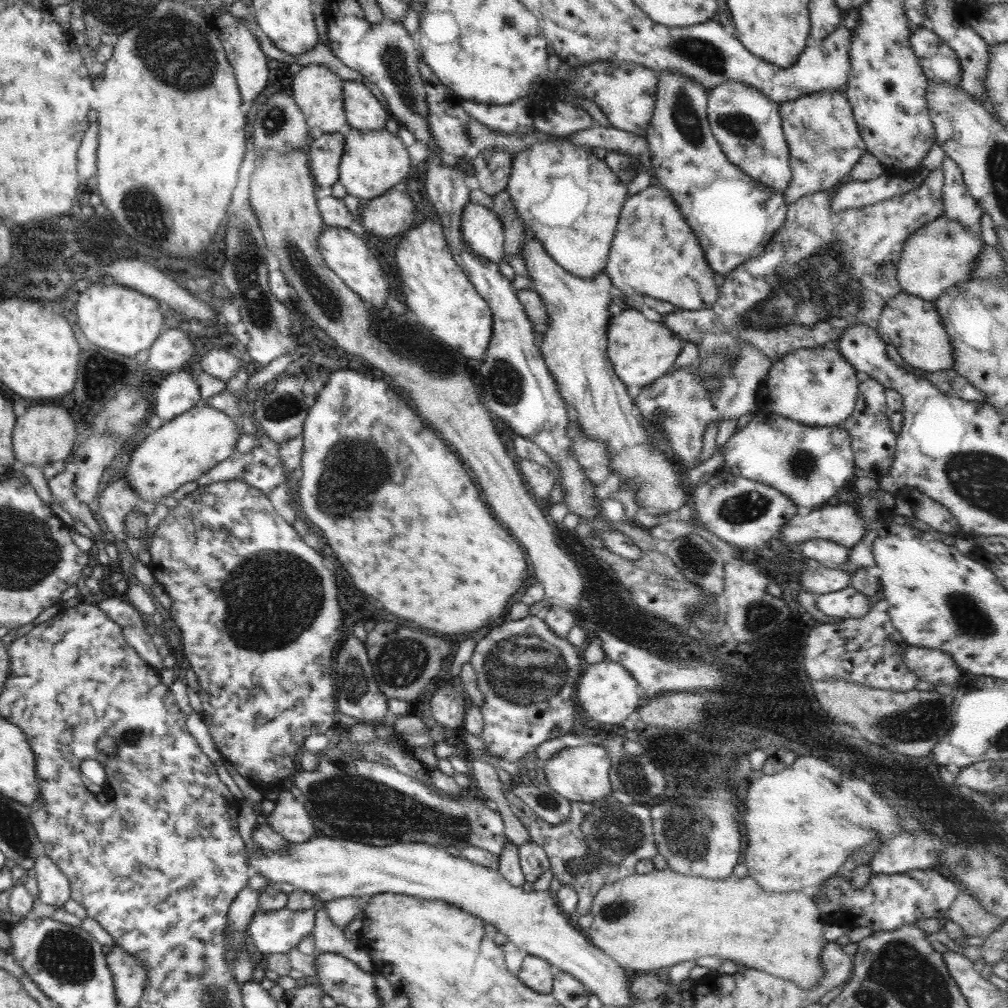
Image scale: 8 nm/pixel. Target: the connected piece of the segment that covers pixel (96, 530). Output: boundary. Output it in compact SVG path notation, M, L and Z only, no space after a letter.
M69 464L65 465L56 476L47 479L53 502L68 512L70 516L73 516L74 519L78 518L84 522L94 537L100 536L101 530L98 521L94 519L88 505L84 504L75 494L74 479L75 471Z

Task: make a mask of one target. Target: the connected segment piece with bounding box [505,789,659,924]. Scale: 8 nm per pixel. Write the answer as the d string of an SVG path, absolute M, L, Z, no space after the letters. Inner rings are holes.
M508 789L505 791L505 799L531 840L546 852L554 878L558 878L562 885L574 888L578 903L576 910L570 913L572 924L591 911L595 895L604 885L634 874L639 860L652 860L659 853L649 806L636 802L624 804L612 795L593 803L571 801L568 818L560 824L550 824L534 814L525 802Z

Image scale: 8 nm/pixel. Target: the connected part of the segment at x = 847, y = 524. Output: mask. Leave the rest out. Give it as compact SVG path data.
M838 504L836 506L828 506L828 508L818 508L818 510L800 511L788 520L788 522L780 528L778 534L784 542L790 544L800 544L805 540L824 539L834 541L840 546L845 546L847 549L853 547L857 542L865 536L865 520L859 514L856 508L847 504Z

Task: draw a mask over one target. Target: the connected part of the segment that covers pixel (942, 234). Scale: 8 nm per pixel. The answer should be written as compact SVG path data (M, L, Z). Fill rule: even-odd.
M943 214L921 226L905 239L896 268L896 281L905 293L934 302L947 288L964 281L972 281L977 256L985 242L977 227L964 226Z

